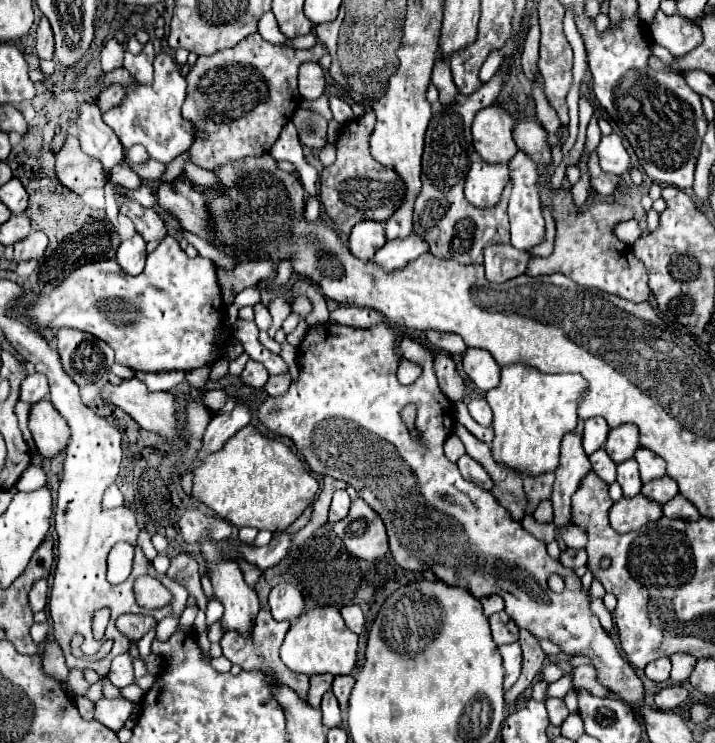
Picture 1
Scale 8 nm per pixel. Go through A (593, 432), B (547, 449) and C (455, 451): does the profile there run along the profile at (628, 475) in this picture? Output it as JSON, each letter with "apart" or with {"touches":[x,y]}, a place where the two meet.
{"A":"apart","B":"apart","C":"apart"}

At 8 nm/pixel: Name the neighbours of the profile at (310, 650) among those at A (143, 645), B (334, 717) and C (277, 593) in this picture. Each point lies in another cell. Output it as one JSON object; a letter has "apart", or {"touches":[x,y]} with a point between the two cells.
{"A":"apart","B":"apart","C":{"touches":[297,616]}}

